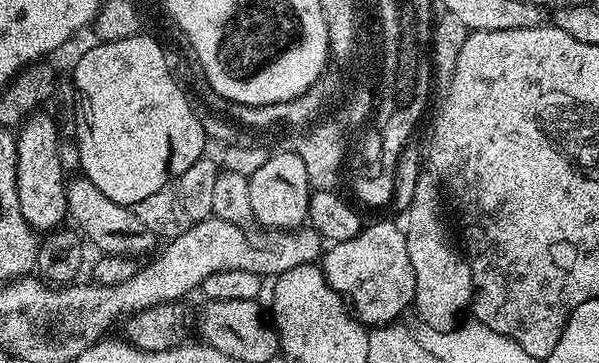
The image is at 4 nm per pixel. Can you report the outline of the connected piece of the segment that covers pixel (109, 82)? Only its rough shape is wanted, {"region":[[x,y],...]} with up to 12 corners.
{"region":[[145,32],[75,64],[80,170],[132,208],[208,143]]}

